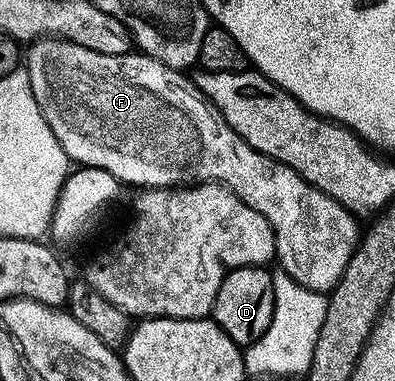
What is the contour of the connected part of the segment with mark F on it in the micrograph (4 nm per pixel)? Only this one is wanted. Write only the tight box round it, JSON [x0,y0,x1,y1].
[25,37,361,294]

